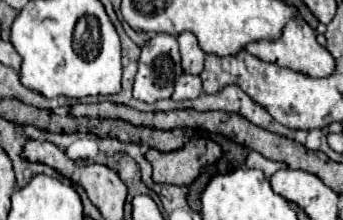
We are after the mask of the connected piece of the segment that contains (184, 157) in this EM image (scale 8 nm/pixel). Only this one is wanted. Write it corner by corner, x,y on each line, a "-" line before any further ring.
193,137
175,151
161,153
157,149
149,149
145,153
145,159
153,167
153,181
171,185
191,185
199,171
219,157
221,147
209,137

